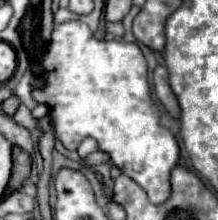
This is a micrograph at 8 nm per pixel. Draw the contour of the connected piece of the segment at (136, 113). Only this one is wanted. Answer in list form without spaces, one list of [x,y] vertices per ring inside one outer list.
[[[74,20],[74,22],[66,22],[66,24],[56,24],[56,30],[54,30],[54,34],[52,34],[52,42],[50,42],[50,46],[48,46],[48,52],[40,58],[40,64],[42,64],[44,72],[46,72],[46,74],[44,74],[44,76],[46,76],[46,86],[44,86],[44,88],[38,88],[38,86],[36,86],[34,98],[36,98],[38,102],[46,102],[46,104],[50,106],[50,116],[52,116],[52,122],[54,122],[54,128],[56,128],[56,138],[58,138],[66,148],[70,148],[70,150],[72,150],[72,148],[78,148],[78,144],[80,144],[86,136],[96,138],[96,140],[98,140],[98,148],[104,150],[104,152],[108,152],[110,158],[112,158],[112,162],[114,162],[126,176],[130,176],[132,180],[136,180],[136,182],[146,190],[148,198],[150,198],[154,204],[166,202],[166,200],[170,198],[170,192],[172,192],[170,172],[178,166],[180,148],[178,148],[178,142],[174,140],[174,136],[170,134],[170,130],[166,130],[166,128],[162,128],[162,126],[158,124],[160,114],[158,114],[158,108],[152,104],[152,98],[150,98],[148,66],[146,66],[146,60],[144,60],[144,54],[142,54],[140,46],[138,46],[138,44],[130,44],[130,42],[116,42],[116,40],[110,40],[110,42],[106,42],[106,40],[96,40],[94,34],[90,32],[90,28],[88,28],[84,22]]]

